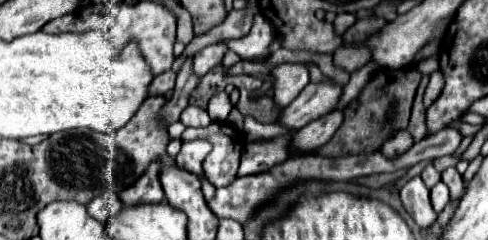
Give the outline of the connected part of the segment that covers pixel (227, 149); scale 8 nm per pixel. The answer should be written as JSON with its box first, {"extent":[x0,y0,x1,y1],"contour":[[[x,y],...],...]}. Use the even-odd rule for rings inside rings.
{"extent":[182,123,242,187],"contour":[[[210,123],[202,129],[186,129],[182,141],[206,139],[212,143],[212,151],[204,159],[204,175],[214,187],[230,185],[236,179],[236,169],[242,155],[242,133],[230,123]]]}

